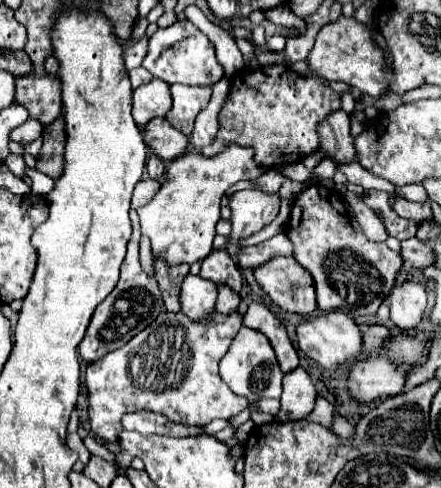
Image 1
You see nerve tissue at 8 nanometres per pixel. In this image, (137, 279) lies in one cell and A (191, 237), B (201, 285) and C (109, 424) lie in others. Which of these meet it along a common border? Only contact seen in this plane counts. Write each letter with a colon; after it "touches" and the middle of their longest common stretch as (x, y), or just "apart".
A: touches (139, 221)
B: apart
C: touches (129, 339)

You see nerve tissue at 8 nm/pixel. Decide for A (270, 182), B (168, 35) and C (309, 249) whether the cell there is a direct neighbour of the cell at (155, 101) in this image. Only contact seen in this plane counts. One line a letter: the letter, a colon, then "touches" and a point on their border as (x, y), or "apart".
A: apart
B: touches (162, 79)
C: apart

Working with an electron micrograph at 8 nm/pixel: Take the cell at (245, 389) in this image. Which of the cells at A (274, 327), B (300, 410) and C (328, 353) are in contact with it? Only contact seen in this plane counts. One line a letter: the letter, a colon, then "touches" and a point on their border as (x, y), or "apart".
A: touches (270, 345)
B: touches (282, 385)
C: apart

